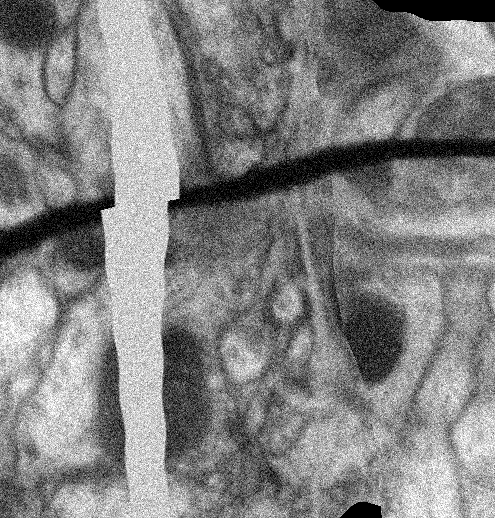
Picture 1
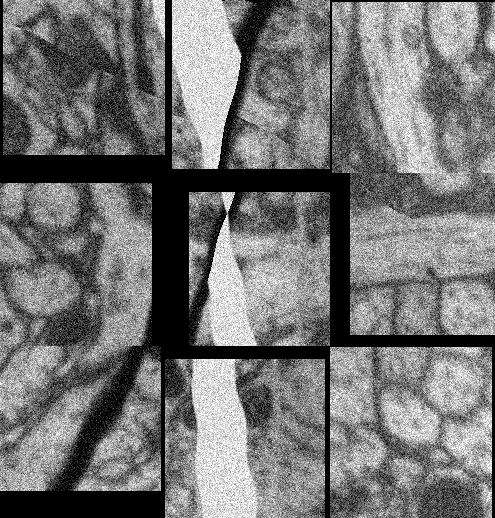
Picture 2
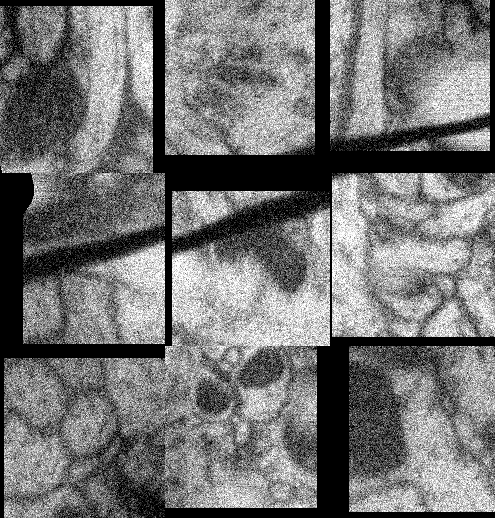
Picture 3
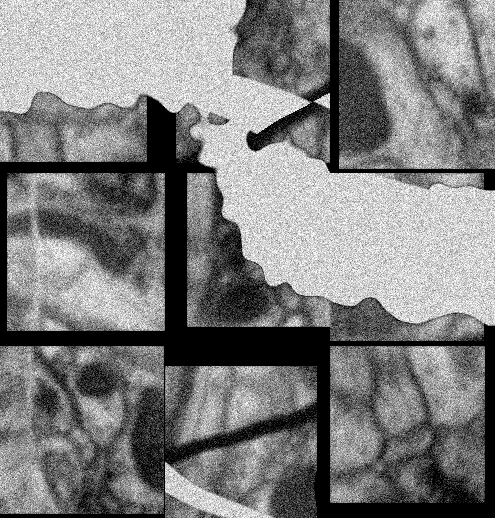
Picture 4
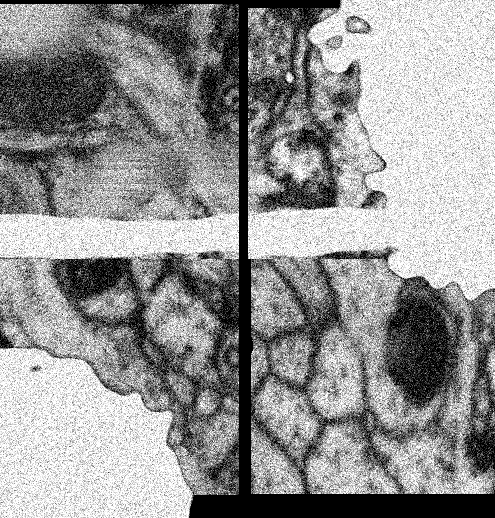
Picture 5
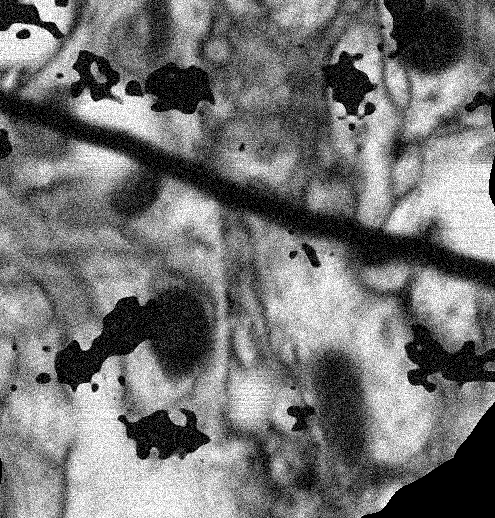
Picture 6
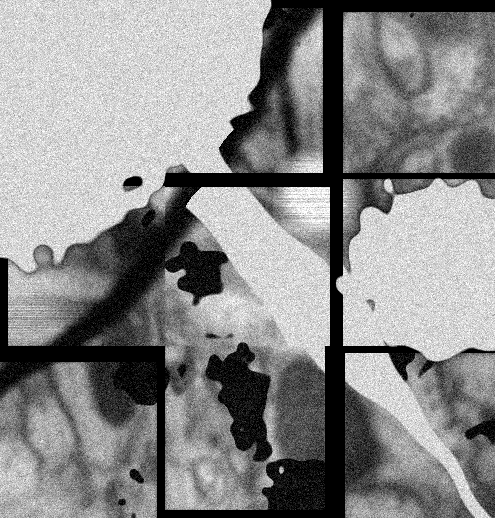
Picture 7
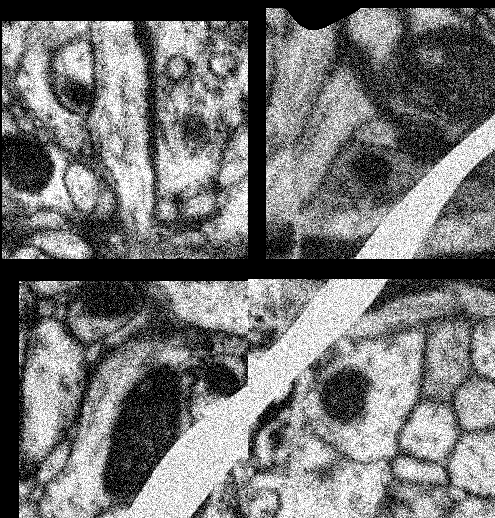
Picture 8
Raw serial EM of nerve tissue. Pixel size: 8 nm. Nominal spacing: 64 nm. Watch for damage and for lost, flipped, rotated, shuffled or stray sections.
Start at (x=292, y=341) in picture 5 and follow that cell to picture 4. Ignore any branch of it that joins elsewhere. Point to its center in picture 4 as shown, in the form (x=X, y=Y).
(x=345, y=366)

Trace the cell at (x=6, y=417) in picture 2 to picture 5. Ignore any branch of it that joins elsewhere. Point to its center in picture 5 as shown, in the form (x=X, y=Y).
(x=185, y=325)

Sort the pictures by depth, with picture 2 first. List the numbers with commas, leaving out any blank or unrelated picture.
2, 3, 4, 8, 7, 1, 6, 5

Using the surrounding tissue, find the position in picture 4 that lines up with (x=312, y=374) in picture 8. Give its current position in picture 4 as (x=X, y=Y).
(x=24, y=313)

